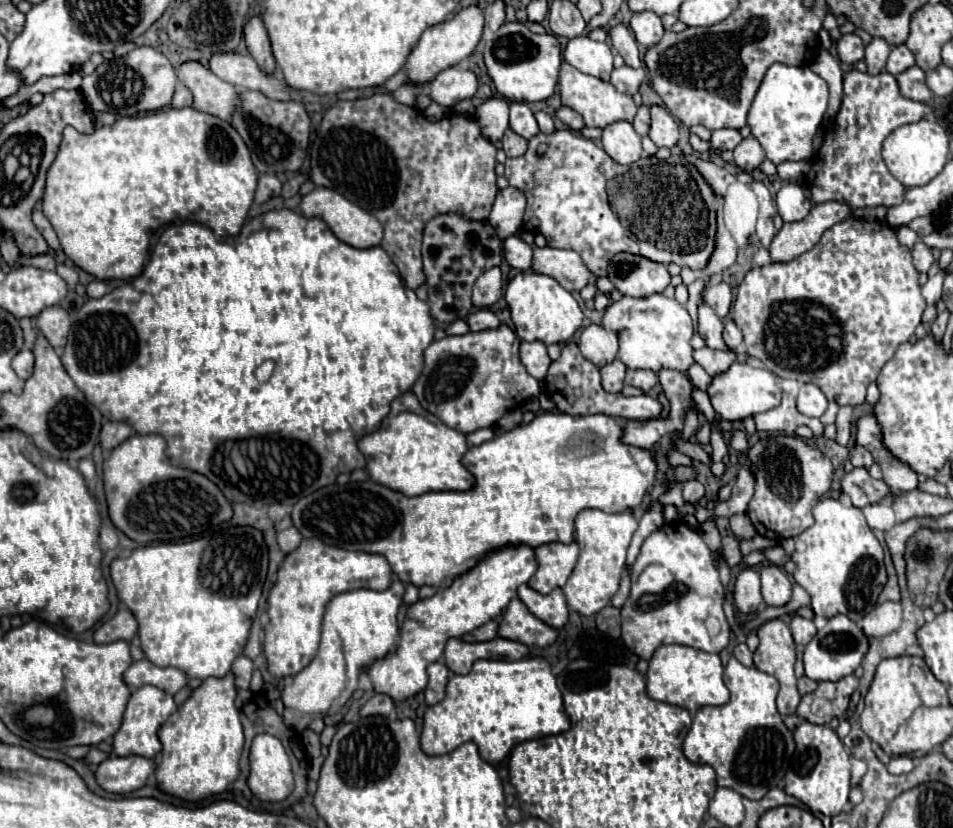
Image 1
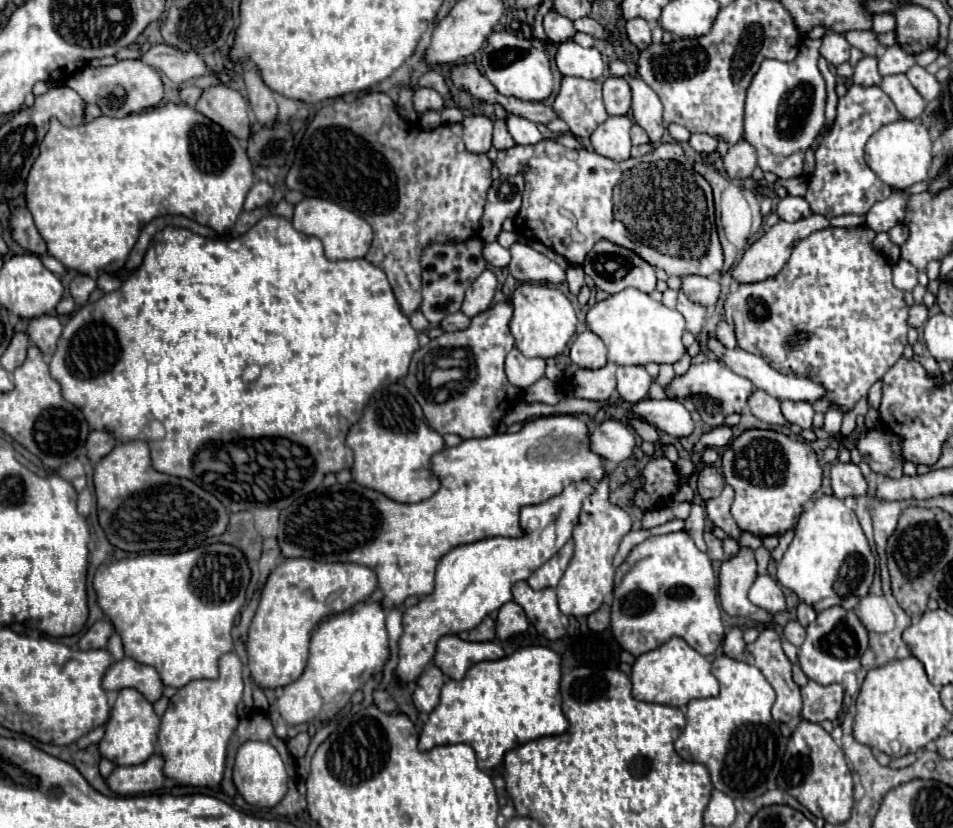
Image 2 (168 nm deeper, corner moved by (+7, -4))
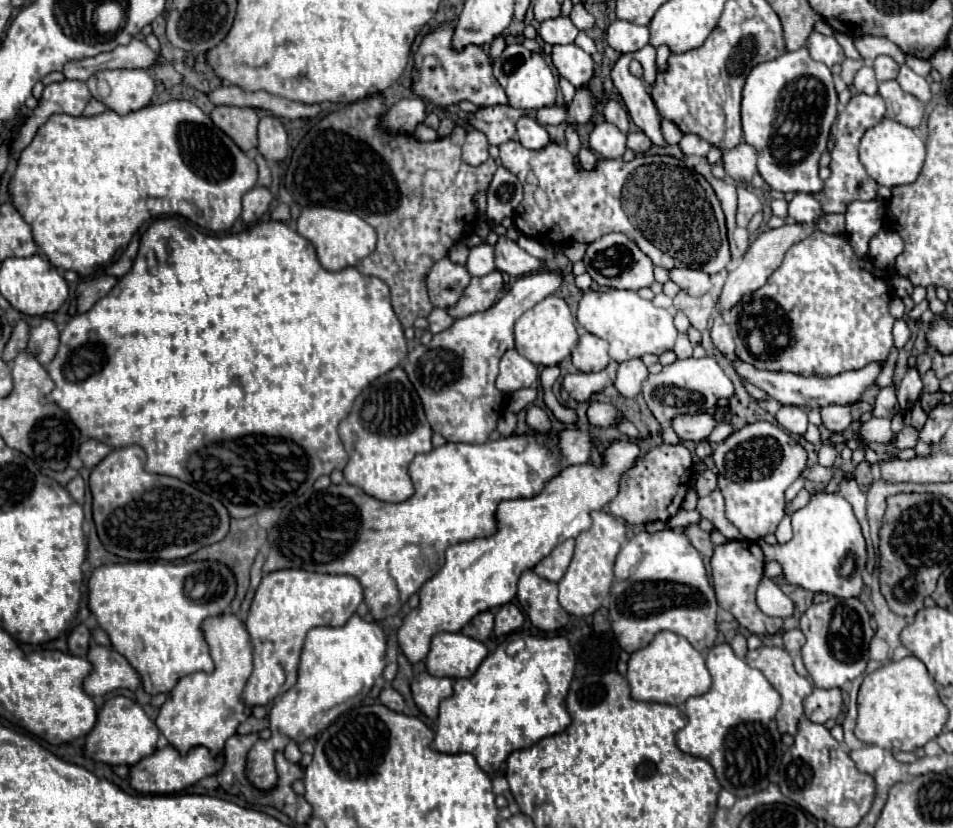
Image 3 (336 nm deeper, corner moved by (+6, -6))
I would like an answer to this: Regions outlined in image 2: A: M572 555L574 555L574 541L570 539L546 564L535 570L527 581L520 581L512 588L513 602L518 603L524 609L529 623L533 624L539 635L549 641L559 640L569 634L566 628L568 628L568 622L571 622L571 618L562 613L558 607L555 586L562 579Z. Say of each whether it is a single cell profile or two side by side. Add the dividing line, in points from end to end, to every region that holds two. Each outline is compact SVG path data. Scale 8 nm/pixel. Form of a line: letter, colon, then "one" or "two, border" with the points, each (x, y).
A: two, border (527, 581), (536, 590), (546, 587), (554, 588)

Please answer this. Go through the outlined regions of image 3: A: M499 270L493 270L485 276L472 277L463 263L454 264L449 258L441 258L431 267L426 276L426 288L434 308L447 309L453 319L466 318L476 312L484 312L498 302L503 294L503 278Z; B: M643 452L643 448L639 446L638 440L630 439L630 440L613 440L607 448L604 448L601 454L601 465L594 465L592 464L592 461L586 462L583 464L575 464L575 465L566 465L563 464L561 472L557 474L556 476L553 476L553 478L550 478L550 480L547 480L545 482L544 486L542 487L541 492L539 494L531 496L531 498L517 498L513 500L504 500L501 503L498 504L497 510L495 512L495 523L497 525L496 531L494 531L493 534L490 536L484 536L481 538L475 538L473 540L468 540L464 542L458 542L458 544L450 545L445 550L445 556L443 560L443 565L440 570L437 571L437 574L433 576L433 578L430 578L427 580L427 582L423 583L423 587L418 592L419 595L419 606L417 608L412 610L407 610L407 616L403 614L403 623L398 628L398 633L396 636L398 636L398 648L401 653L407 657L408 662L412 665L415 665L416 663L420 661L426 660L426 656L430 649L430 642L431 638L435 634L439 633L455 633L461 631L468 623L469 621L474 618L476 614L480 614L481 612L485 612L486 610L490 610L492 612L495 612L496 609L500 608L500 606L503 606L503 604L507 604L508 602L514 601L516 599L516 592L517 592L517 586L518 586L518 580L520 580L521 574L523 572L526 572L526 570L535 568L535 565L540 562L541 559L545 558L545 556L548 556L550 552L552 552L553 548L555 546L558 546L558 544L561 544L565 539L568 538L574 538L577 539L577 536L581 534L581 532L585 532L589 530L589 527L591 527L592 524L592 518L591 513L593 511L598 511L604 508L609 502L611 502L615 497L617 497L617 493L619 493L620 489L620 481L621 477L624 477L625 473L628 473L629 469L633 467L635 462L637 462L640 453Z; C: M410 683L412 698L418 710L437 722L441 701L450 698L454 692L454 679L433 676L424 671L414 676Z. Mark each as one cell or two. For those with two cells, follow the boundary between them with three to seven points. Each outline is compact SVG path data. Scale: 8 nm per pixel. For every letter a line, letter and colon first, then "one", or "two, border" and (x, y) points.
A: two, border (472, 277), (456, 302), (446, 308)
B: one
C: one

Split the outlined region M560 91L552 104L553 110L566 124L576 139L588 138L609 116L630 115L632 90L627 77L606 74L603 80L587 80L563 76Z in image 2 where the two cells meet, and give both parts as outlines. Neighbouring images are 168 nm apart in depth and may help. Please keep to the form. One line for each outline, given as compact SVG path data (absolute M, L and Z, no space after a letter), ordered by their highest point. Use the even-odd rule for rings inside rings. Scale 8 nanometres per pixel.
M606 74L603 83L603 101L609 116L630 115L632 90L627 77Z
M563 76L561 84L552 108L568 124L571 135L576 139L588 138L602 122L609 118L603 101L602 80L587 80L574 76Z

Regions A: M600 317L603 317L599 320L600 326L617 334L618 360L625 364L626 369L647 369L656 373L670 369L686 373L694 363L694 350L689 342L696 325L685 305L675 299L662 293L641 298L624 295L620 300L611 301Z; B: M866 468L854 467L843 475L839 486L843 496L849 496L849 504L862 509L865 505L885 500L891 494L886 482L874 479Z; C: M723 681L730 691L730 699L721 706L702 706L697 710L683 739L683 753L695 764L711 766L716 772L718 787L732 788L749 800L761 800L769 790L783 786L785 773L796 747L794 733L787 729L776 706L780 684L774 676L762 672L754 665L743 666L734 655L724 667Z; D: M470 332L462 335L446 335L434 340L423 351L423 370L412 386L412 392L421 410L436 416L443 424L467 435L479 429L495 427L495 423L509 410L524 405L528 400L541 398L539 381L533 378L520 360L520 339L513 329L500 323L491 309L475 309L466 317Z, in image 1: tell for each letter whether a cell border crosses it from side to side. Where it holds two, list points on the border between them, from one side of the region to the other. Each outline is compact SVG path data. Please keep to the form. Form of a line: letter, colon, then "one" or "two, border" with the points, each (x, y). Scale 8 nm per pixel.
A: one
B: one
C: one
D: two, border (500, 325), (479, 331), (470, 331)

